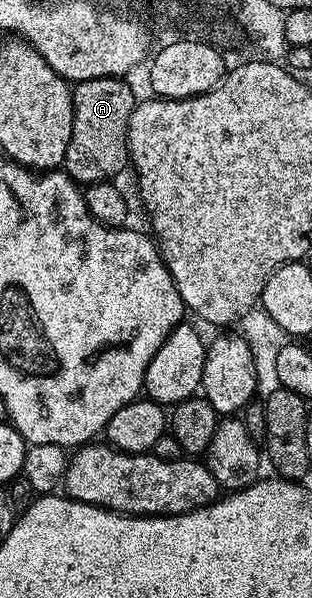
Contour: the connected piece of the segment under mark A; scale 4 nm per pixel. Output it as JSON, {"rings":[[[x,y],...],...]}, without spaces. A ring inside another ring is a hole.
{"rings":[[[124,77],[96,78],[83,80],[73,86],[73,127],[71,128],[71,144],[67,144],[64,173],[78,184],[91,182],[107,182],[112,180],[120,170],[130,165],[129,160],[129,121],[135,105],[133,90]]]}

